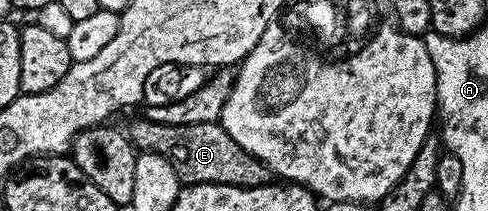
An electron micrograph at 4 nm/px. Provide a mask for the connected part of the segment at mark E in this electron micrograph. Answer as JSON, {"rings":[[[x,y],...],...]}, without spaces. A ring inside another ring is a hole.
{"rings":[[[140,118],[132,126],[129,136],[140,145],[140,149],[161,154],[173,166],[177,178],[184,185],[189,184],[224,184],[238,188],[256,188],[272,183],[273,173],[256,156],[249,154],[216,123],[167,125],[155,124],[146,118]]]}

